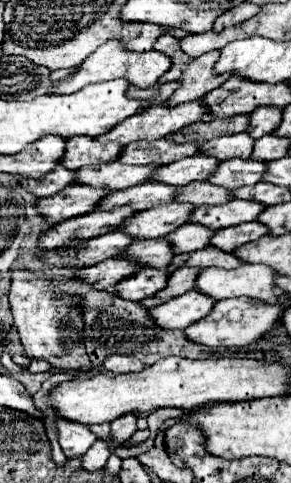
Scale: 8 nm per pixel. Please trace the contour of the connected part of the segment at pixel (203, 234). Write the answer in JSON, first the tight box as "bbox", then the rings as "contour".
{"bbox":[164,223,214,255],"contour":[[[186,223],[186,225],[174,229],[172,233],[168,233],[164,239],[172,245],[174,255],[182,255],[182,253],[190,253],[190,251],[208,247],[208,239],[212,235],[214,235],[212,229],[204,229],[202,225]]]}

